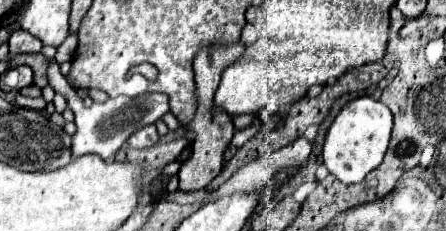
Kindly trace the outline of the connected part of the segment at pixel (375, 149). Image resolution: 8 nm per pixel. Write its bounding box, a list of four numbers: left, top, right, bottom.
[322,96,392,184]

